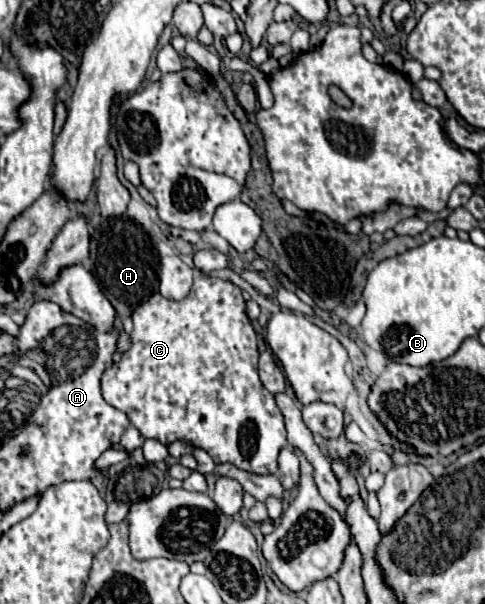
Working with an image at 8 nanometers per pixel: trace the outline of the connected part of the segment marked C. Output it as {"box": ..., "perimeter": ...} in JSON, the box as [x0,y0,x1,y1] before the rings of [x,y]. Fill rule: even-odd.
{"box":[102,274,288,474],"perimeter":[[[202,274],[202,276],[194,278],[192,290],[190,290],[190,294],[184,300],[174,302],[174,300],[166,300],[162,294],[154,294],[148,302],[140,304],[134,310],[132,320],[134,320],[134,330],[132,330],[132,346],[130,346],[130,350],[122,354],[120,362],[110,366],[102,374],[102,396],[104,396],[104,400],[110,406],[126,412],[130,422],[132,422],[132,426],[144,438],[156,438],[156,440],[160,440],[166,446],[170,442],[174,442],[174,440],[182,440],[182,442],[188,442],[192,446],[204,448],[216,464],[218,462],[232,462],[240,470],[246,470],[246,472],[252,472],[252,474],[276,474],[276,470],[278,470],[278,454],[280,454],[282,448],[288,446],[288,442],[286,442],[286,428],[284,428],[282,412],[274,404],[274,396],[262,386],[262,382],[258,378],[256,332],[254,332],[254,328],[252,328],[252,324],[250,324],[250,320],[246,316],[246,302],[242,298],[242,290],[238,286],[234,286],[232,282],[226,282],[222,278],[212,278],[212,276],[204,276]]]}

